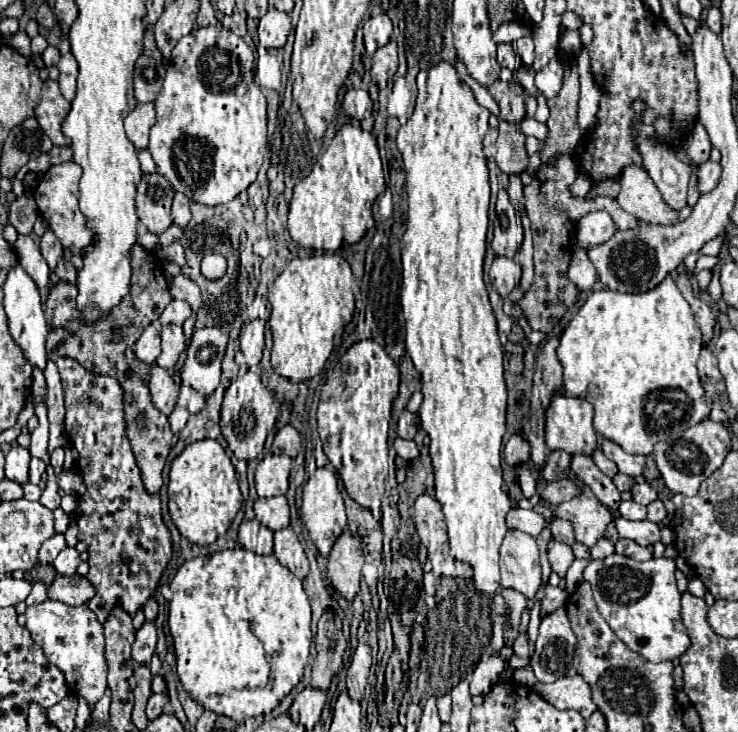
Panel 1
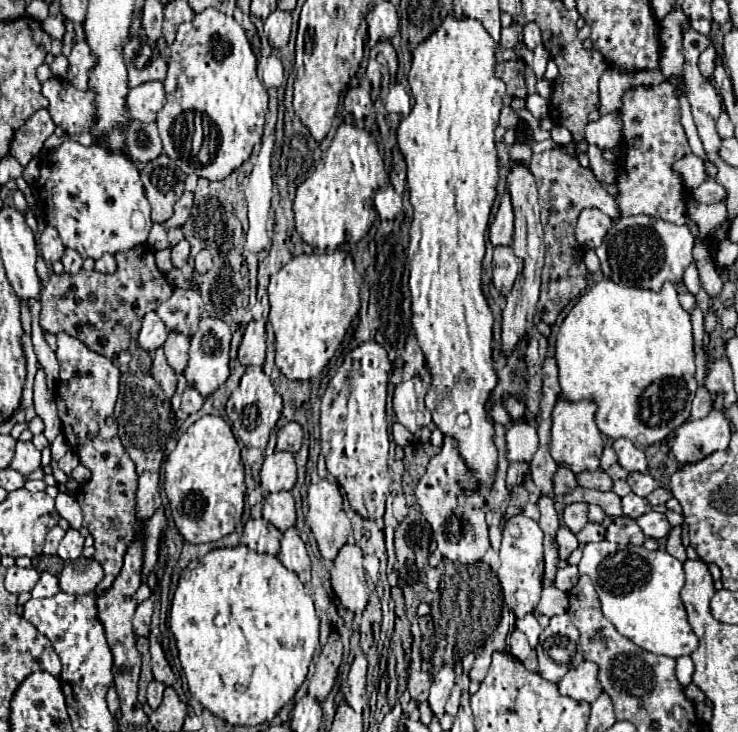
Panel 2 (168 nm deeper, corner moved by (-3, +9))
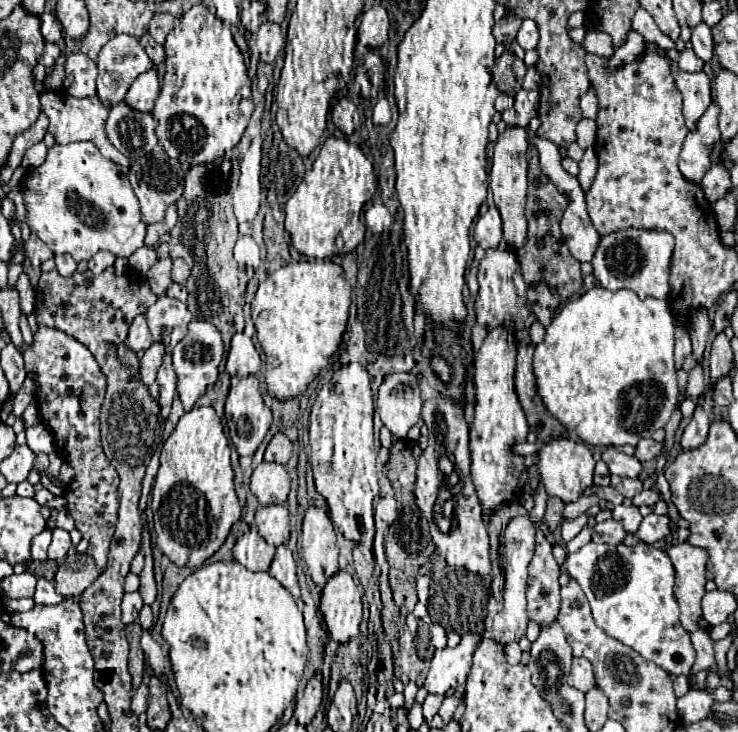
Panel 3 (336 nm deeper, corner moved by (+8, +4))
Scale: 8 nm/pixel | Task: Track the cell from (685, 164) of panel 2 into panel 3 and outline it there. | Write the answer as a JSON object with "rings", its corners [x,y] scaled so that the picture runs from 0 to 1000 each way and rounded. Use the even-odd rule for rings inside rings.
{"rings":[[[962,141],[957,154],[943,168],[943,176],[935,179],[927,190],[924,206],[921,206],[921,234],[940,250],[951,247],[954,236],[959,234],[959,225],[965,225],[965,204],[976,193],[976,176],[973,176],[973,143]]]}

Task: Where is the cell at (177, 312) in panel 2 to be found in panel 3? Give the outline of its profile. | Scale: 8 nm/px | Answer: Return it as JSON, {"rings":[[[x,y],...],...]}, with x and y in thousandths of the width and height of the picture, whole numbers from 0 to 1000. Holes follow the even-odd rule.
{"rings":[[[222,403],[201,422],[198,436],[206,463],[222,469],[225,474],[236,474],[241,466],[252,460],[260,428],[255,425],[252,414]]]}

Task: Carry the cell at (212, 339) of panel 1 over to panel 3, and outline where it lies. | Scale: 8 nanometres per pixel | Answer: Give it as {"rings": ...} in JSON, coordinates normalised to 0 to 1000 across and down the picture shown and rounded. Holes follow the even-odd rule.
{"rings":[[[260,439],[255,444],[252,460],[233,477],[233,499],[241,512],[241,540],[249,553],[249,561],[260,559],[268,542],[279,534],[279,529],[293,523],[295,496],[301,493],[301,485],[304,485],[304,471],[298,452],[282,439]]]}

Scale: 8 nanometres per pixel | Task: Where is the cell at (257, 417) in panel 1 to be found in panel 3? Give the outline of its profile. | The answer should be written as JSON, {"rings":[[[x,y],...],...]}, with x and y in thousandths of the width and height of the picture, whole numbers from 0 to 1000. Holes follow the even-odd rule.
{"rings":[[[344,512],[325,518],[312,529],[306,545],[306,575],[312,583],[312,600],[325,624],[341,624],[369,581],[369,561],[358,553]]]}

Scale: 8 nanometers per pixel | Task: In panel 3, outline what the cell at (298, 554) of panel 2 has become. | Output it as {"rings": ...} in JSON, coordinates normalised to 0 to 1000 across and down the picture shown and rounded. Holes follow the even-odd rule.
{"rings":[[[379,745],[374,750],[374,761],[371,761],[363,783],[371,791],[377,791],[382,796],[382,802],[398,818],[407,816],[407,802],[404,802],[404,788],[401,788],[401,769],[398,769],[398,761],[396,761],[396,753],[393,750],[388,750],[385,745]]]}

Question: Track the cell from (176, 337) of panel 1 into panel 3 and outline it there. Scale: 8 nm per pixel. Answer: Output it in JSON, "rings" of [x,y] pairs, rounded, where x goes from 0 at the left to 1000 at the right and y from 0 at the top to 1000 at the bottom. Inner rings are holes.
{"rings":[[[225,482],[222,488],[222,496],[220,501],[214,504],[214,526],[217,526],[217,542],[214,542],[214,551],[220,556],[220,564],[230,561],[230,553],[233,553],[233,545],[238,540],[238,510],[236,510],[236,501],[233,501],[233,488],[230,482]]]}

